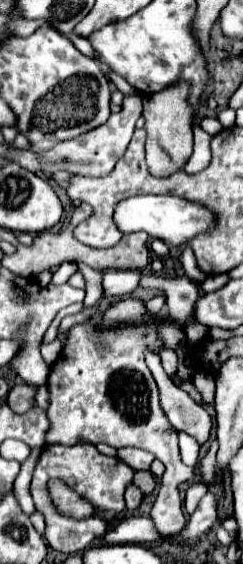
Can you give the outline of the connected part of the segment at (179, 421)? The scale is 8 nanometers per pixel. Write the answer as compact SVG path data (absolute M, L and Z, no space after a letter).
M148 352L146 364L160 388L160 404L170 424L176 428L176 432L186 432L188 436L196 438L198 444L202 446L210 438L210 428L212 428L212 418L208 410L196 404L184 390L174 386L174 382L166 376L160 364L160 356Z

